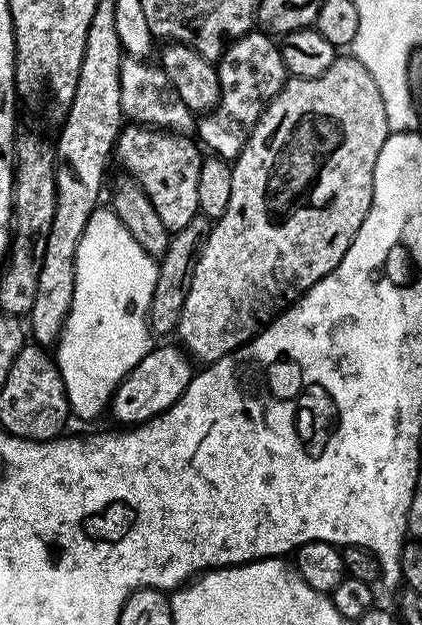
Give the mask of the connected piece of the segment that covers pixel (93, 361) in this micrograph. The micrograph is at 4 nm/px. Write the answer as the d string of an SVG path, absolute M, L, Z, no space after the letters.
M98 208L91 220L87 220L87 228L83 228L75 256L75 296L55 346L55 361L61 370L61 379L74 419L97 418L101 413L104 415L114 390L151 349L148 316L157 283L158 265L158 259L139 248L139 240L135 240L135 236L123 228L119 216L112 209Z

